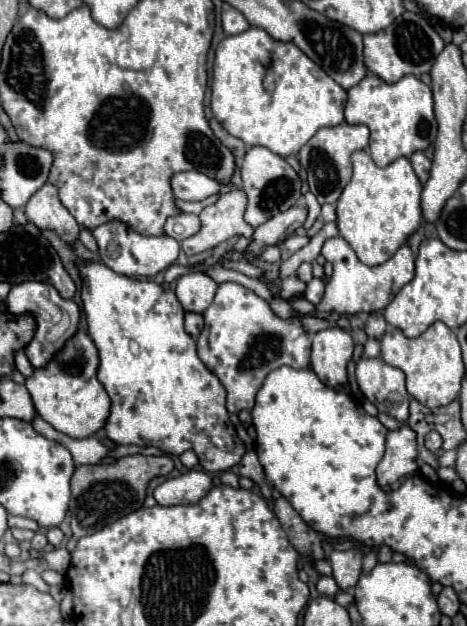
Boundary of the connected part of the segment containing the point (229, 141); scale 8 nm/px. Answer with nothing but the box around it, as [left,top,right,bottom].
[209,119,247,161]

